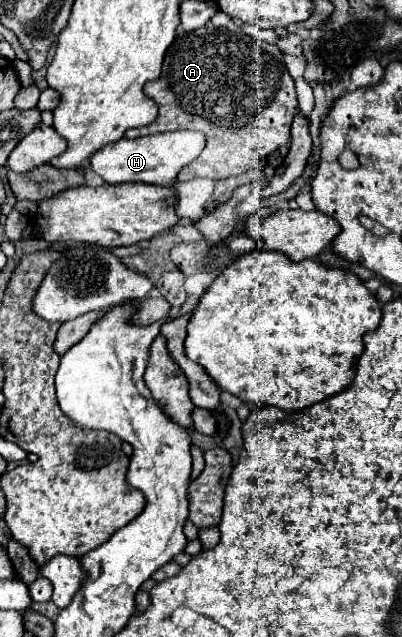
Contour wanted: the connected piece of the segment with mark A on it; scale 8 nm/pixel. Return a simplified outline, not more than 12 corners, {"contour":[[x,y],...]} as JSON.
{"contour":[[209,23],[177,35],[145,83],[159,117],[195,129],[179,173],[263,171],[291,141],[283,53]]}

